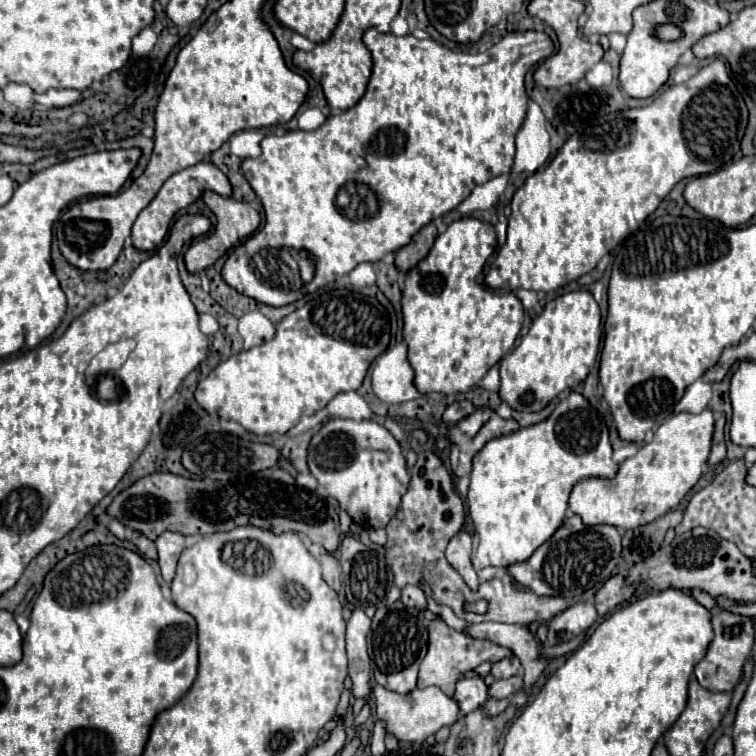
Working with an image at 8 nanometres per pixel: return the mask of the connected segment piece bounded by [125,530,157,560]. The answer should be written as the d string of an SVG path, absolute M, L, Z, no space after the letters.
M127 530L125 538L137 546L137 550L147 558L147 560L157 560L157 550L155 550L155 542L151 542L149 538L133 532L133 530Z

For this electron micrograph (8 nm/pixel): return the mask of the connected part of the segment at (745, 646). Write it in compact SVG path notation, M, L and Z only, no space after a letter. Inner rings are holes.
M723 610L723 612L717 612L711 616L711 626L713 626L713 640L707 648L705 658L695 664L695 676L697 676L699 684L711 692L731 692L737 686L737 682L741 680L743 664L745 664L747 656L751 654L753 636L755 636L753 620Z

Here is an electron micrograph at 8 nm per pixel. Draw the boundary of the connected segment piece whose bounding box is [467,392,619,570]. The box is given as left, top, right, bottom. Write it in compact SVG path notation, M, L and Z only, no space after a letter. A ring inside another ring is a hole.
M569 392L567 398L559 400L547 420L489 440L473 458L467 494L469 516L479 538L473 566L479 570L483 566L511 566L527 560L561 526L569 492L575 482L591 476L613 478L617 468L619 466L611 458L611 444L603 416L577 392Z

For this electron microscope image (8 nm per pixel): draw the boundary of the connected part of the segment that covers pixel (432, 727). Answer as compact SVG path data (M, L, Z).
M375 684L373 694L377 704L377 716L387 722L387 732L395 734L397 740L401 742L411 742L411 744L423 742L427 736L435 734L439 728L455 724L455 720L459 718L459 704L455 702L455 698L449 698L437 686L415 688L409 694L397 694Z

